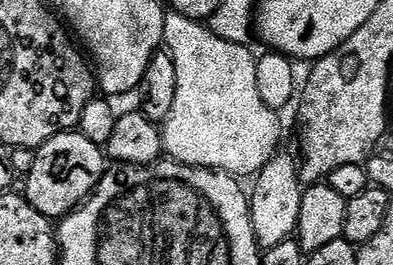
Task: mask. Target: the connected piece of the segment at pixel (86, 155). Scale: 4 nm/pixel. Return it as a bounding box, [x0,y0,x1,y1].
[23,130,107,222]

